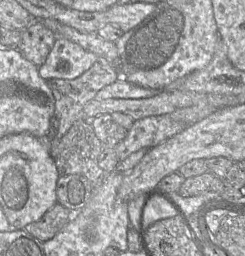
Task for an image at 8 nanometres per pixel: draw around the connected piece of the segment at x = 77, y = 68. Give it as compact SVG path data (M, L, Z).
M57 38L45 62L38 67L39 76L45 80L75 79L87 71L99 57L79 44Z

